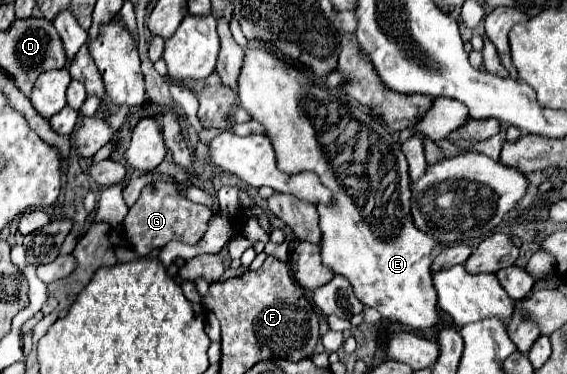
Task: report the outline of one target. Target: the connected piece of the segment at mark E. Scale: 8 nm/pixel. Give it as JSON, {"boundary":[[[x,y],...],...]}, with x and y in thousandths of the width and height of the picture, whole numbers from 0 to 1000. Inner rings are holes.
{"boundary":[[[395,48],[384,53],[384,96],[388,96],[392,128],[384,144],[381,193],[392,225],[399,225],[416,257],[423,251],[423,283],[469,342],[469,364],[476,369],[487,401],[490,449],[497,449],[497,460],[504,465],[554,460],[561,465],[564,487],[586,513],[586,540],[578,551],[571,545],[554,551],[547,540],[522,529],[519,519],[483,513],[473,529],[476,567],[490,578],[504,604],[511,604],[522,636],[543,642],[554,652],[564,647],[568,701],[578,717],[586,717],[593,733],[603,733],[607,743],[614,743],[628,797],[638,813],[663,824],[674,840],[674,850],[688,850],[695,861],[705,861],[734,882],[748,882],[772,866],[776,834],[769,818],[769,781],[758,738],[762,668],[772,658],[772,642],[737,615],[727,594],[720,433],[705,390],[695,380],[691,358],[677,342],[677,332],[667,316],[649,305],[628,267],[617,267],[596,241],[561,235],[536,187],[508,176],[504,166],[490,160],[476,139],[459,128],[437,128],[430,155],[430,128],[423,128],[413,112],[402,80],[402,53]]]}

